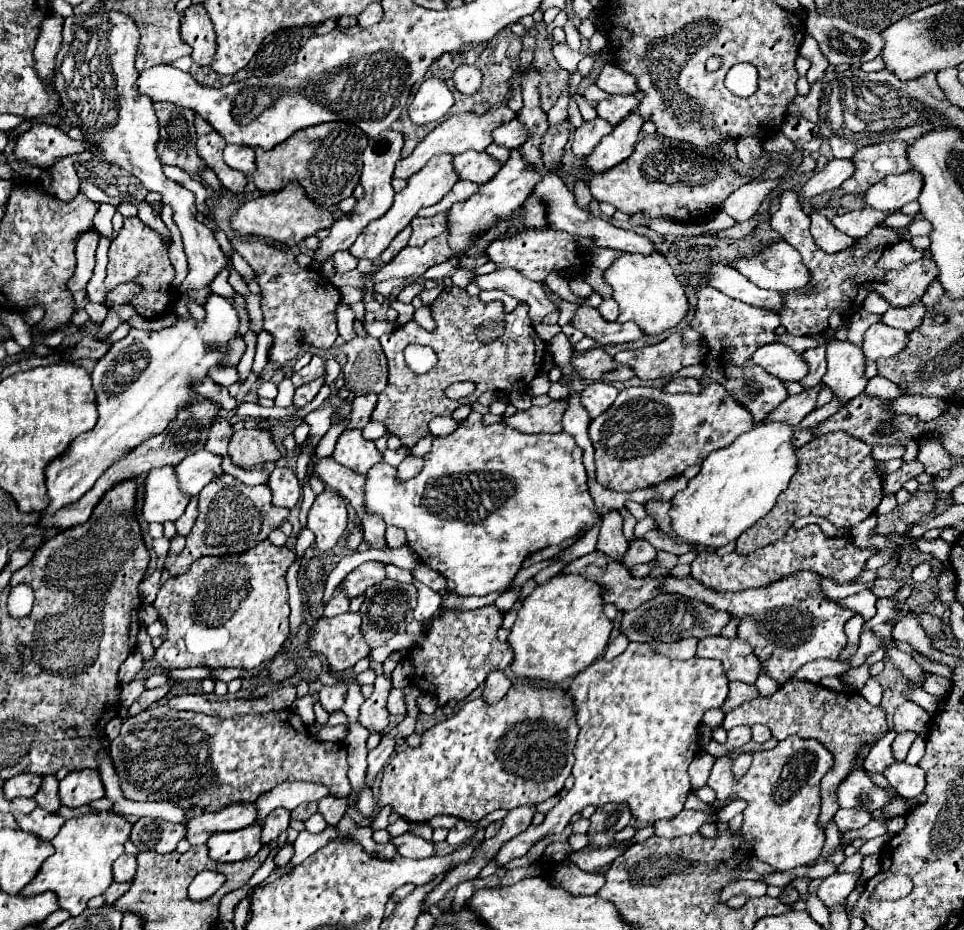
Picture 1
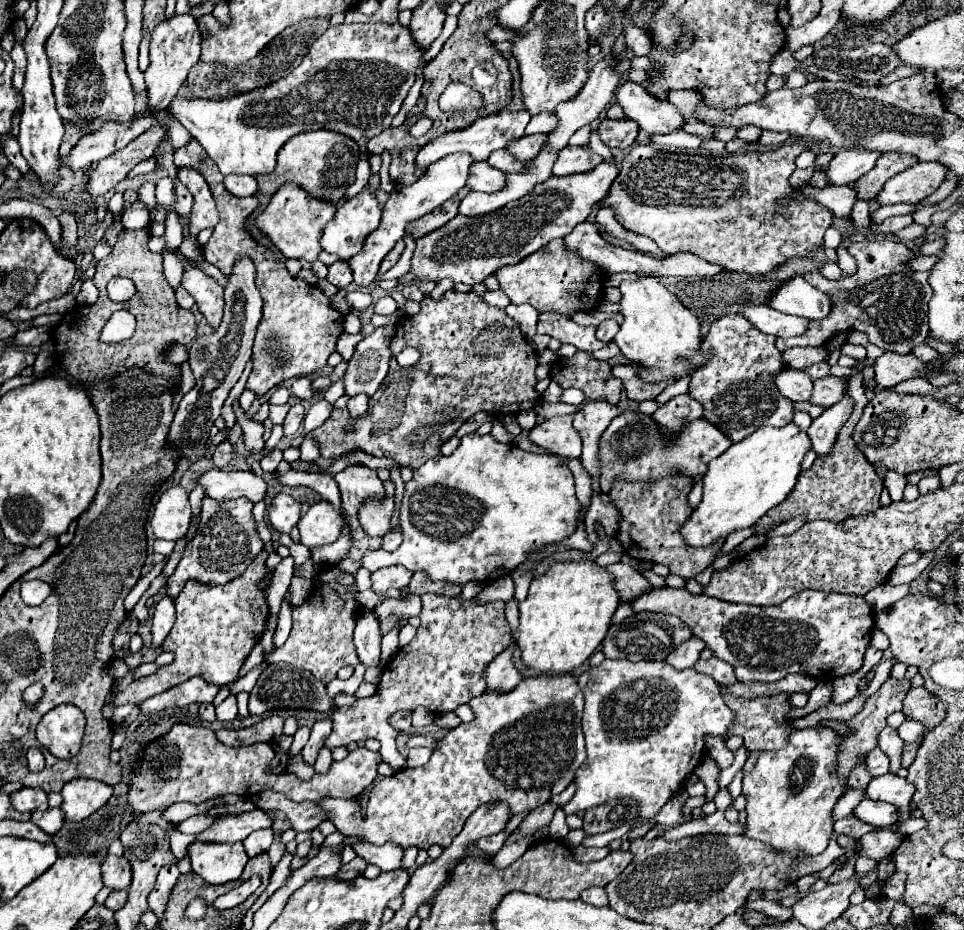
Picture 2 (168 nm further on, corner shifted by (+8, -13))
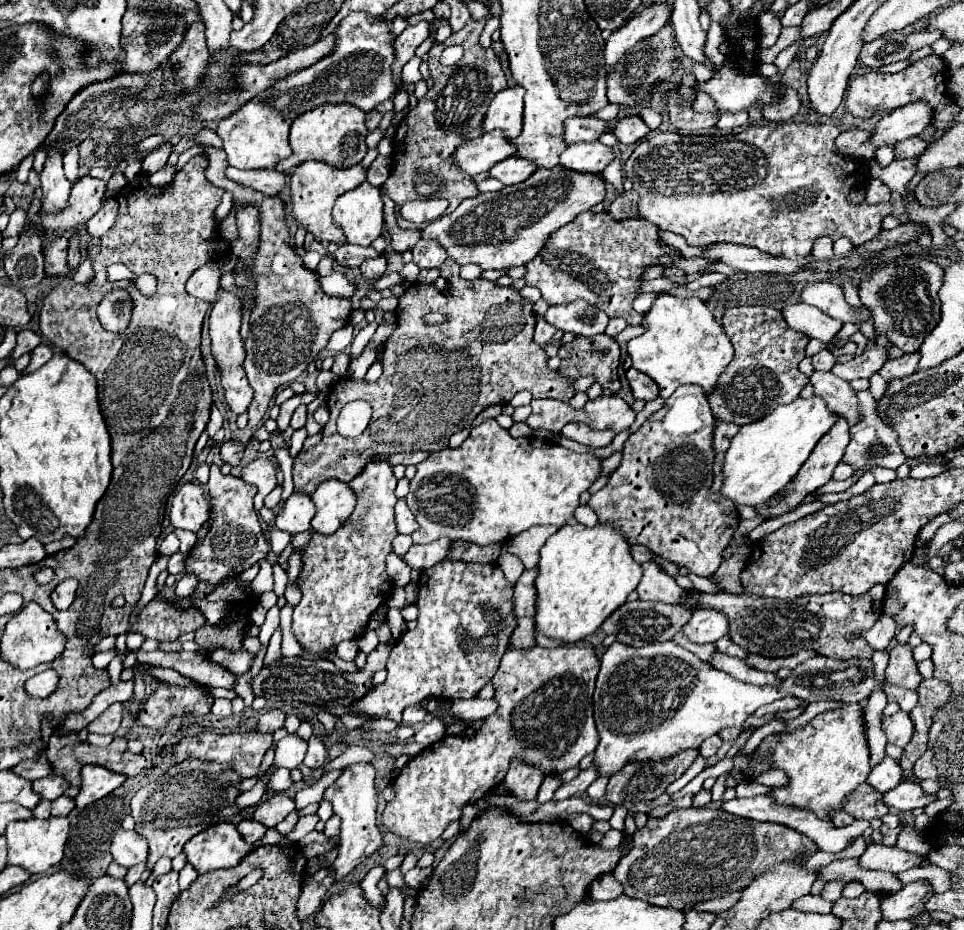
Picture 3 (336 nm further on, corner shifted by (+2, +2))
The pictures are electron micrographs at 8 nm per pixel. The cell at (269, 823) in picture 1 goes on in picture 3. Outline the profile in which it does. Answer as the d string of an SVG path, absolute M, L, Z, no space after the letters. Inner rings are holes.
M242 819L238 825L236 825L238 833L242 833L242 839L246 843L254 843L258 839L262 839L262 835L266 833L266 827L254 819Z

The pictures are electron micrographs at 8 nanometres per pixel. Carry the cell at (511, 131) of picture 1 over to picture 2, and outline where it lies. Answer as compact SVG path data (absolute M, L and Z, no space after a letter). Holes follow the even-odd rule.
M532 134L532 136L522 136L512 140L512 144L508 144L508 152L512 152L512 156L518 156L518 160L530 160L532 156L536 156L540 152L540 148L546 142L546 134Z

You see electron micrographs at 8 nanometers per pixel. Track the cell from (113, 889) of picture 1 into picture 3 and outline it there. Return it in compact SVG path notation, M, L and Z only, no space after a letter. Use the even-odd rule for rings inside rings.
M138 863L138 865L134 865L134 867L130 867L130 871L128 871L128 875L126 875L126 883L128 885L134 885L136 881L144 881L146 877L148 877L148 869L146 869L146 863Z

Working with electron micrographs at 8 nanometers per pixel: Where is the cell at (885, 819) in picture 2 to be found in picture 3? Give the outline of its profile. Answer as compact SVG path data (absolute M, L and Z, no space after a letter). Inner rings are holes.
M902 781L898 787L890 789L884 795L884 803L898 811L914 811L918 807L926 807L928 803L936 801L936 795L928 795L922 791L922 787L914 781Z

